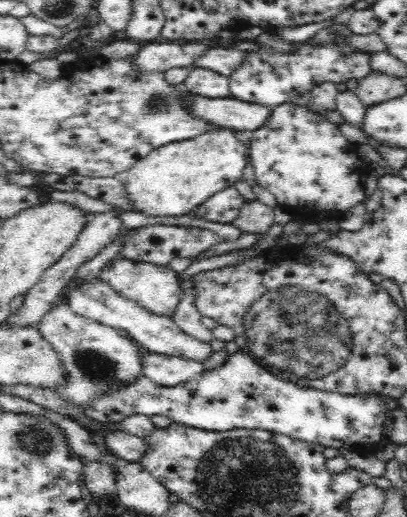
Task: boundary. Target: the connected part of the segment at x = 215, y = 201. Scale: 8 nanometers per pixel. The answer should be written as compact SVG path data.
M234 186L227 187L213 194L203 204L196 206L191 213L195 217L211 222L232 224L246 201Z

